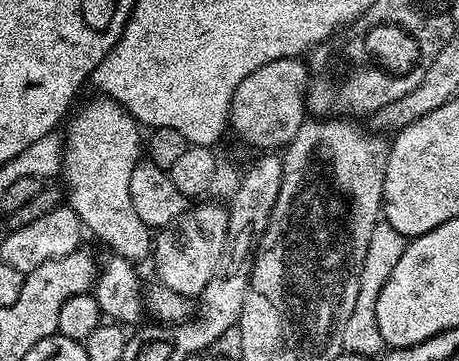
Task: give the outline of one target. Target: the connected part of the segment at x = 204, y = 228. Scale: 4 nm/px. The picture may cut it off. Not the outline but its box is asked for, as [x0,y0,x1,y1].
[154,200,228,299]

